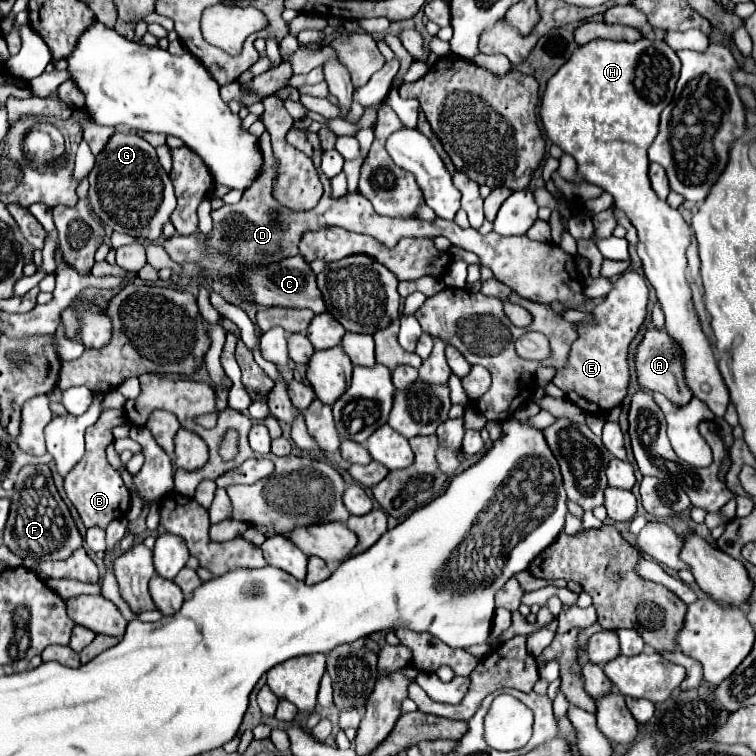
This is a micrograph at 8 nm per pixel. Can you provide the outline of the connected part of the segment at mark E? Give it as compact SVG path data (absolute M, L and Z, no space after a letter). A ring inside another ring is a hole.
M625 271L617 277L615 289L591 311L597 323L577 323L579 337L573 341L567 365L557 369L553 383L565 393L565 397L579 405L583 411L605 413L617 407L627 395L629 387L629 345L639 333L647 317L649 289L641 275Z

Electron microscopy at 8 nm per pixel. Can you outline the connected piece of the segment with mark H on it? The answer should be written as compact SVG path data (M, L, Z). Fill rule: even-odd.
M639 39L635 43L617 43L617 41L591 41L587 45L581 45L573 51L569 61L547 81L547 89L541 99L541 121L549 135L549 139L559 145L565 153L577 159L577 173L593 185L599 185L603 191L611 193L615 199L615 207L621 209L633 227L639 233L637 253L643 261L643 271L649 283L657 291L657 299L661 303L661 309L665 313L665 329L669 337L681 347L683 351L683 375L685 383L691 389L693 397L701 399L715 417L723 417L725 409L729 405L729 391L723 383L723 377L717 369L711 343L705 337L701 329L699 315L695 313L693 301L691 301L691 287L687 281L687 257L685 251L691 245L693 229L683 219L683 215L669 207L667 201L661 201L651 183L649 183L649 159L647 149L657 137L659 131L659 115L673 99L675 83L679 79L679 57L665 41L651 41L651 39Z

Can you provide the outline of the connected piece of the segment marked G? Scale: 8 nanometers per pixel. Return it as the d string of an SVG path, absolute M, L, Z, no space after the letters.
M117 131L109 139L105 151L95 157L95 167L91 169L89 177L80 182L76 191L78 198L86 197L88 190L91 209L101 223L113 231L127 233L143 241L147 239L151 243L161 237L161 229L175 209L171 179L165 177L155 149L137 133Z

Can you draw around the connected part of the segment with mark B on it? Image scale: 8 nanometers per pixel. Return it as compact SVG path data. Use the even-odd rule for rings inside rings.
M121 409L103 411L101 417L97 419L97 423L85 431L85 455L81 457L77 467L73 467L73 471L65 477L65 485L63 485L65 493L67 493L69 501L73 503L73 507L77 509L85 527L107 529L107 525L113 519L123 519L129 511L131 495L121 479L121 475L109 465L109 461L105 457L107 445L113 443L111 429L121 423L125 423L125 413Z

